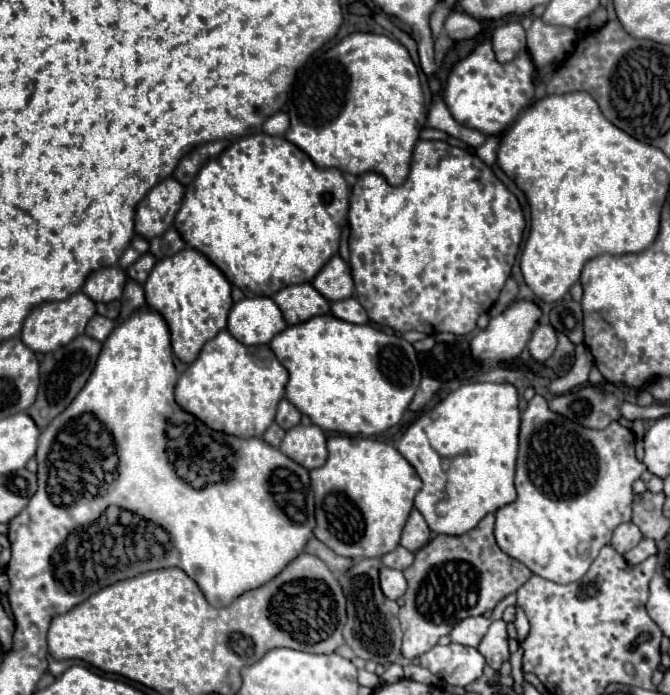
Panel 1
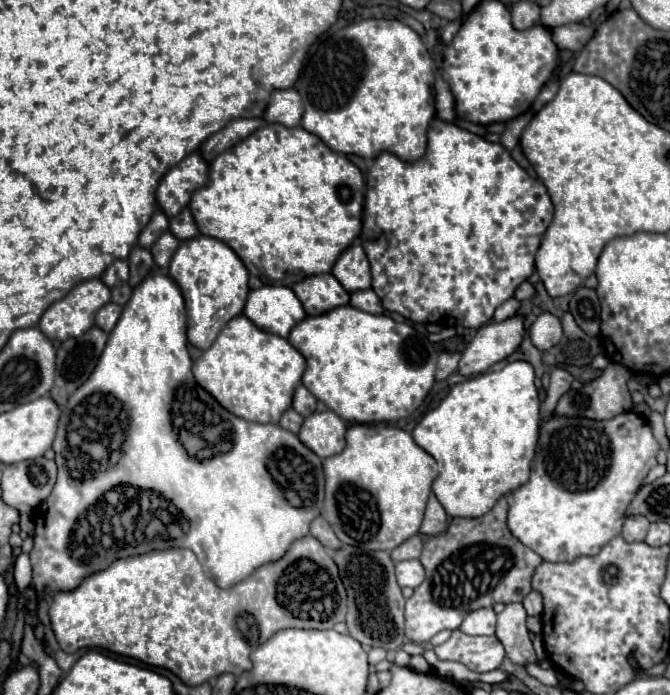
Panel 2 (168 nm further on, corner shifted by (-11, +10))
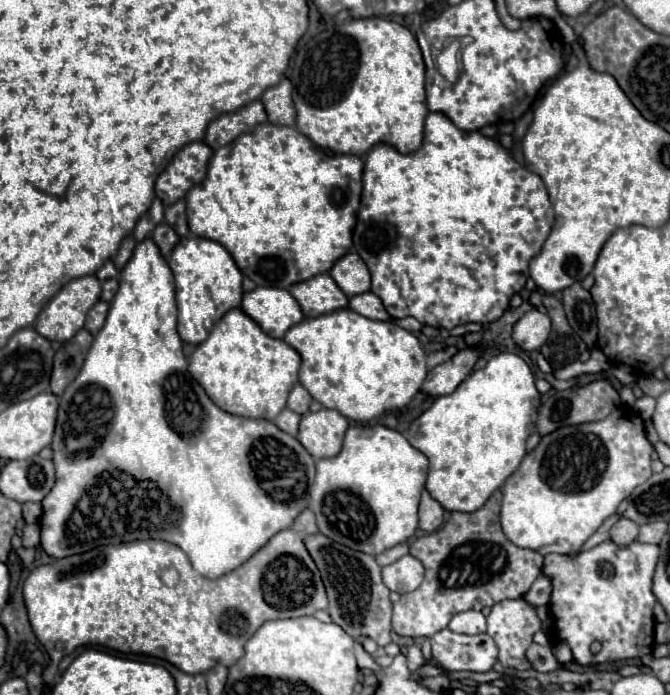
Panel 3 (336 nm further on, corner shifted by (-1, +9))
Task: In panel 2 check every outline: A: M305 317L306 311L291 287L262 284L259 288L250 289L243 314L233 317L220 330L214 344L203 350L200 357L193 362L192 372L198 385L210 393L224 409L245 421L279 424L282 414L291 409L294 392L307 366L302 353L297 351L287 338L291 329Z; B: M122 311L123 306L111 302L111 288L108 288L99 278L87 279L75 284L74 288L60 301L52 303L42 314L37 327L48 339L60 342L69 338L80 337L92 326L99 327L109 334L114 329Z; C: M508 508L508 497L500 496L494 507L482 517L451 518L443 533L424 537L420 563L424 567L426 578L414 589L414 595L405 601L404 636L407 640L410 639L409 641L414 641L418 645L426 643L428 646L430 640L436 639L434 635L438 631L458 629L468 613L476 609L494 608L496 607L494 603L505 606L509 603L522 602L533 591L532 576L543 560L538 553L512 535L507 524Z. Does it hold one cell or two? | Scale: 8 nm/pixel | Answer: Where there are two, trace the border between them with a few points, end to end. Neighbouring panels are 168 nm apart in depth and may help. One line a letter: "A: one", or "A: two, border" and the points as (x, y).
A: two, border (242, 314), (245, 314), (260, 329), (286, 338)
B: two, border (110, 302), (104, 304), (96, 312), (94, 318), (95, 325)
C: one

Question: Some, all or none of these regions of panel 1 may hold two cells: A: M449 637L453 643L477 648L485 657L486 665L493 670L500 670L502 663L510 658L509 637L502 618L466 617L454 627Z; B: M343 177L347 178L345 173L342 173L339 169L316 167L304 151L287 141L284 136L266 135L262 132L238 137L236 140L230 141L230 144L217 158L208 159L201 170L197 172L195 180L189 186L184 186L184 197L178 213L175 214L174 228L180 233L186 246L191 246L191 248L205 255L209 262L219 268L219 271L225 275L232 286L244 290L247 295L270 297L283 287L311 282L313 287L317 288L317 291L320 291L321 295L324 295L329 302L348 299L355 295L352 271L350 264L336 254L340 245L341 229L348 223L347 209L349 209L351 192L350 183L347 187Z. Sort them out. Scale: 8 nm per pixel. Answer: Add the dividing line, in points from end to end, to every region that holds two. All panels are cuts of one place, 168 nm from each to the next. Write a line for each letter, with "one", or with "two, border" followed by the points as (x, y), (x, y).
A: two, border (492, 620), (478, 642), (477, 647)
B: two, border (336, 254), (314, 275), (311, 281)

